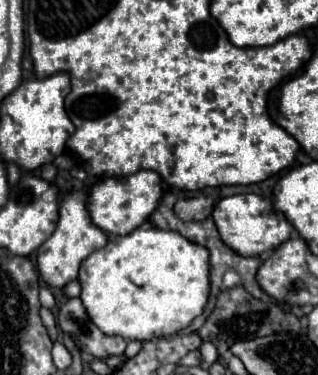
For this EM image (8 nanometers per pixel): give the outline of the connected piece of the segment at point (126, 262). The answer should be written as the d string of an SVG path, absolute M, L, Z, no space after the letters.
M136 228L126 236L108 236L108 244L90 254L80 264L78 282L82 286L80 300L92 322L108 336L122 336L124 340L152 340L178 334L202 314L208 294L208 250L192 246L184 236L160 228Z

